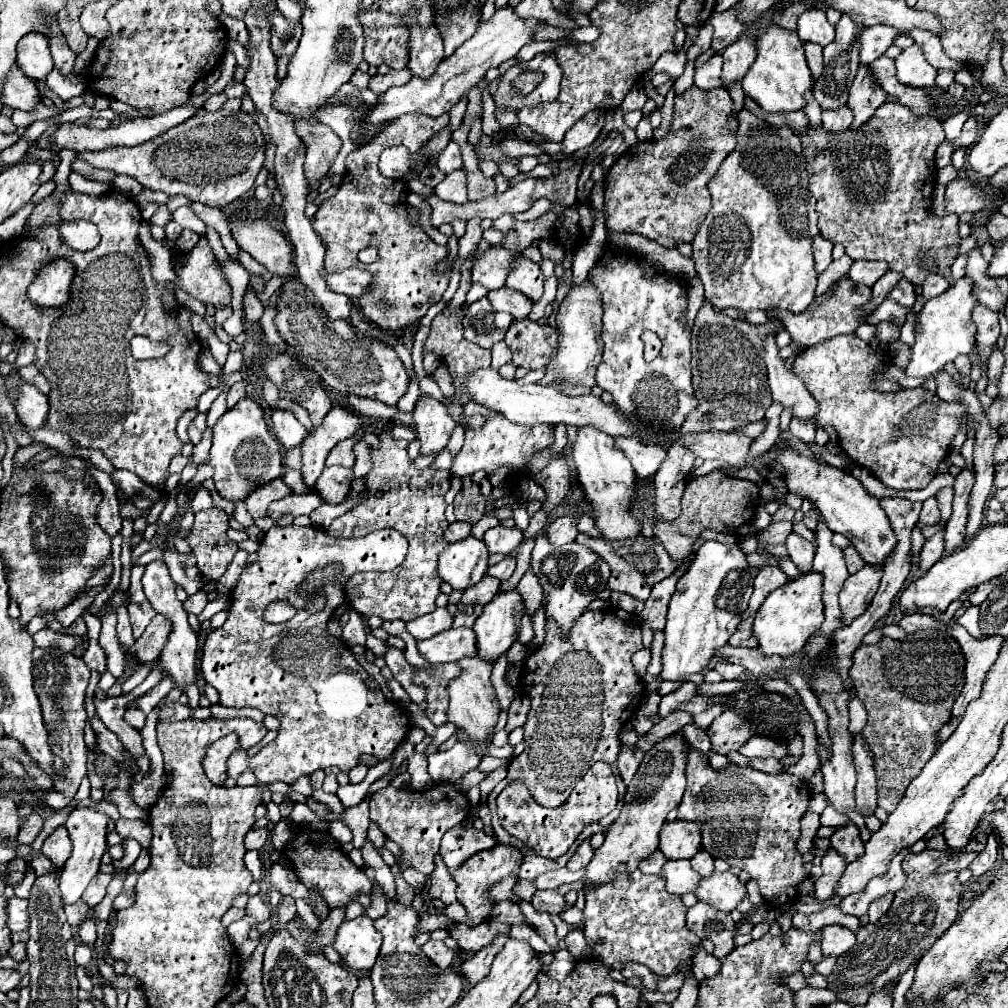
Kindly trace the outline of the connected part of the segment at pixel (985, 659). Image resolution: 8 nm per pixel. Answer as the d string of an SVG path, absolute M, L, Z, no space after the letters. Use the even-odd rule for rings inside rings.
M954 620L948 624L948 632L960 642L960 648L966 656L966 682L962 694L956 698L952 708L952 718L962 718L962 712L968 708L968 704L982 694L984 676L994 664L994 660L998 658L1004 640L998 636L976 640L966 632L966 628L962 628Z

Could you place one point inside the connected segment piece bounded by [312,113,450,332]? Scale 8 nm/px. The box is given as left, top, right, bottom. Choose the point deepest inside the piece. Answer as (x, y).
(369, 210)

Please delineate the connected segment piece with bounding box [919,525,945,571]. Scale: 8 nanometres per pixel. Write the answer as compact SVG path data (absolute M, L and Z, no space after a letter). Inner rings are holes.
M945 525L940 526L940 530L925 542L920 553L919 568L921 570L929 570L941 559L944 551L944 528Z

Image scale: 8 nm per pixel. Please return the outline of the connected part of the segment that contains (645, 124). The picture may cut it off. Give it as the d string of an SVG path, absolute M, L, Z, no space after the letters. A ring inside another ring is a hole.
M642 118L638 126L635 129L636 136L640 142L646 142L651 140L653 135L653 130L648 118Z

